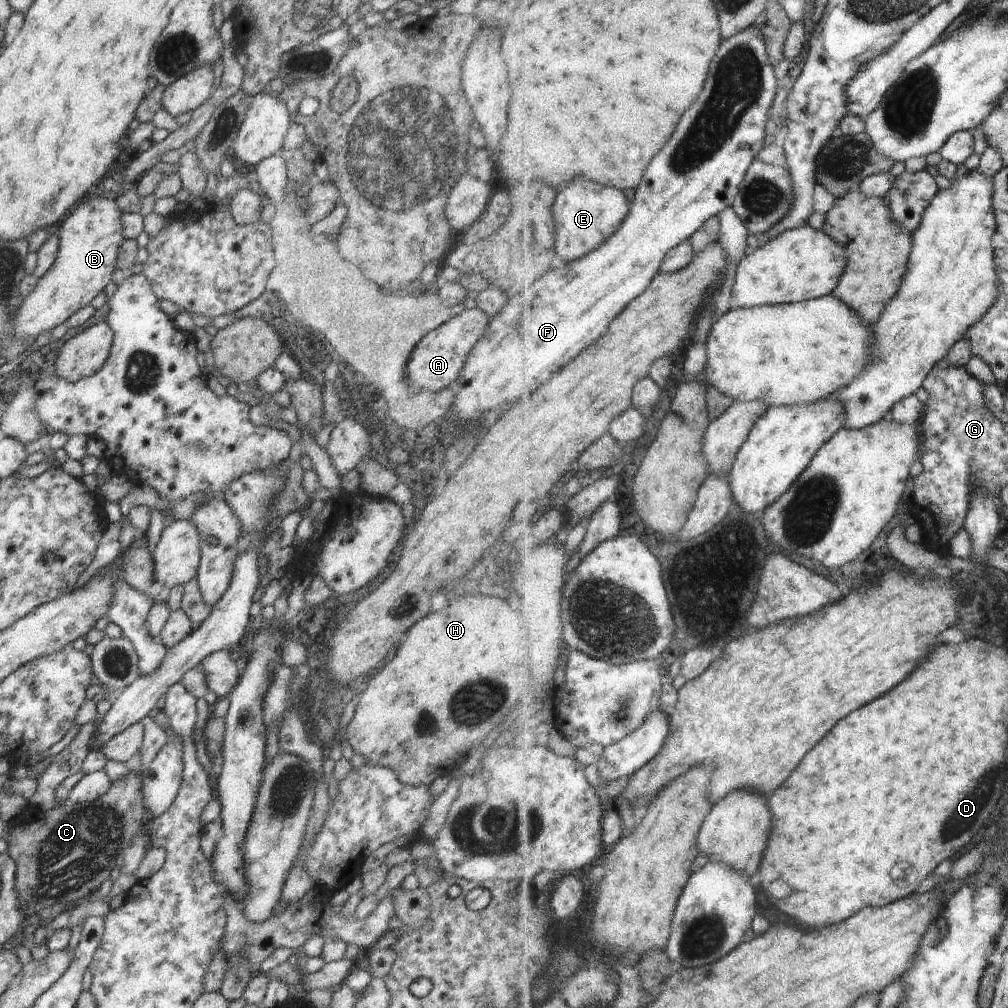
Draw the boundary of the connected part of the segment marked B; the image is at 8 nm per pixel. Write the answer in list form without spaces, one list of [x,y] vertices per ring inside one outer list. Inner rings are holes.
[[[94,190],[88,194],[57,225],[56,232],[60,250],[58,250],[56,260],[50,270],[37,279],[36,288],[22,299],[20,308],[16,310],[14,318],[10,322],[10,334],[18,336],[18,340],[36,340],[40,334],[51,332],[56,326],[68,320],[72,314],[78,312],[80,308],[89,305],[110,284],[112,274],[116,271],[118,250],[125,239],[122,233],[122,216],[125,212],[118,208],[116,197],[108,198],[102,194],[106,194],[106,192],[100,191],[98,193]]]

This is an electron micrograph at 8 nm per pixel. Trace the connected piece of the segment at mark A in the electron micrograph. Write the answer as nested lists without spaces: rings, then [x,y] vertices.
[[[478,308],[464,309],[460,314],[452,317],[448,322],[426,333],[408,358],[406,382],[410,390],[437,393],[453,385],[465,367],[466,356],[470,354],[472,346],[483,338],[484,332],[490,324],[490,316],[486,316]]]

